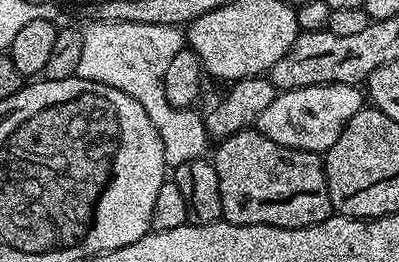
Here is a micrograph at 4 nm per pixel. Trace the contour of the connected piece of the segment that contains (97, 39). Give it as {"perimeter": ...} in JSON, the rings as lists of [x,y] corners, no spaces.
{"perimeter":[[[89,22],[89,27],[83,28],[82,57],[78,60],[76,75],[86,81],[98,81],[102,85],[110,85],[110,89],[118,89],[126,93],[126,97],[134,97],[142,109],[146,109],[146,117],[154,121],[154,129],[158,129],[158,137],[162,137],[164,161],[169,168],[177,167],[186,161],[194,161],[205,154],[210,147],[208,130],[204,124],[204,115],[196,109],[175,107],[170,105],[166,97],[166,68],[169,67],[174,53],[185,50],[186,35],[181,28],[170,25],[130,25],[129,23]]]}

